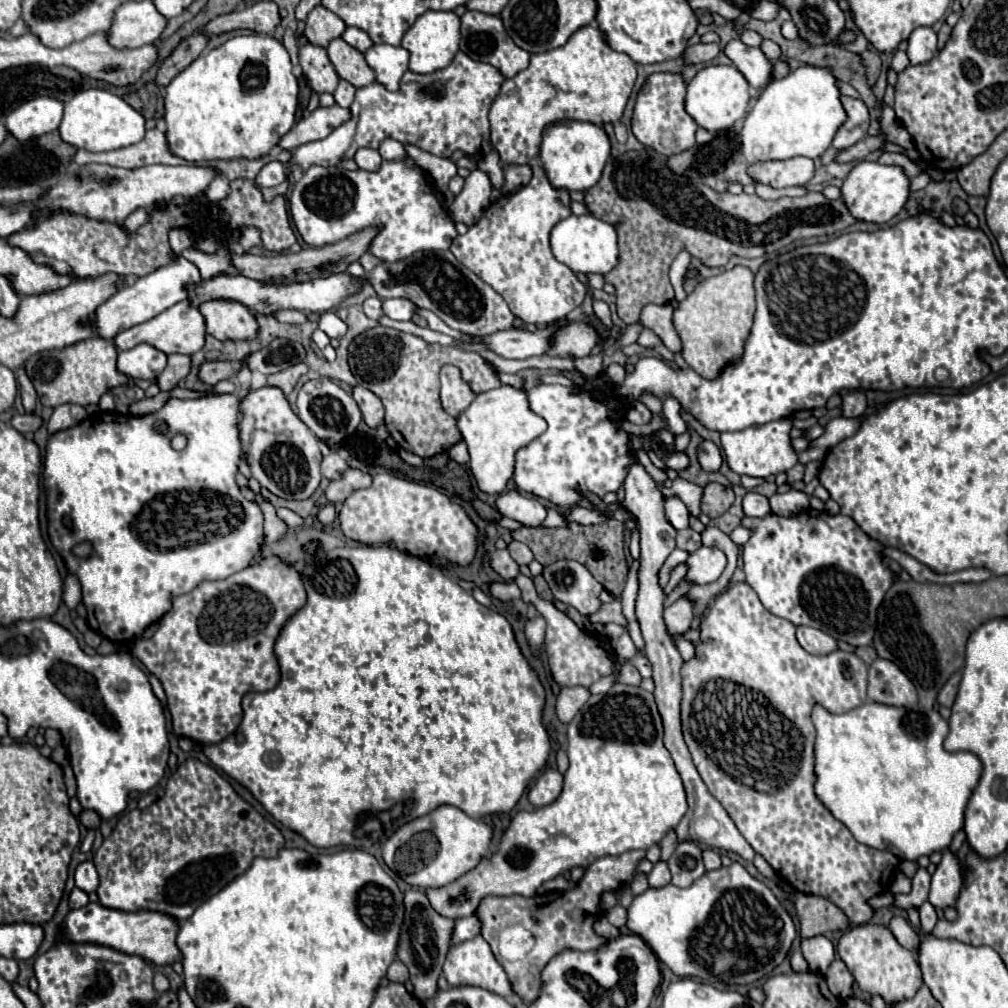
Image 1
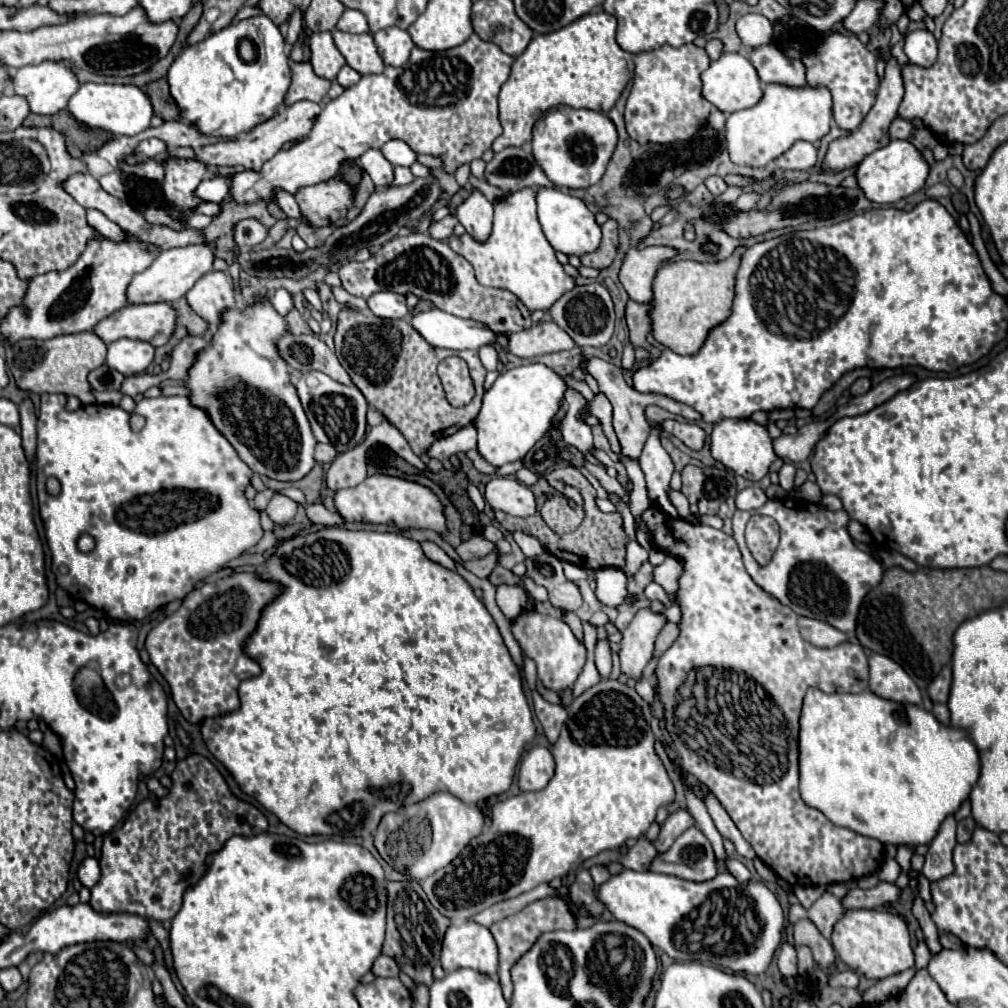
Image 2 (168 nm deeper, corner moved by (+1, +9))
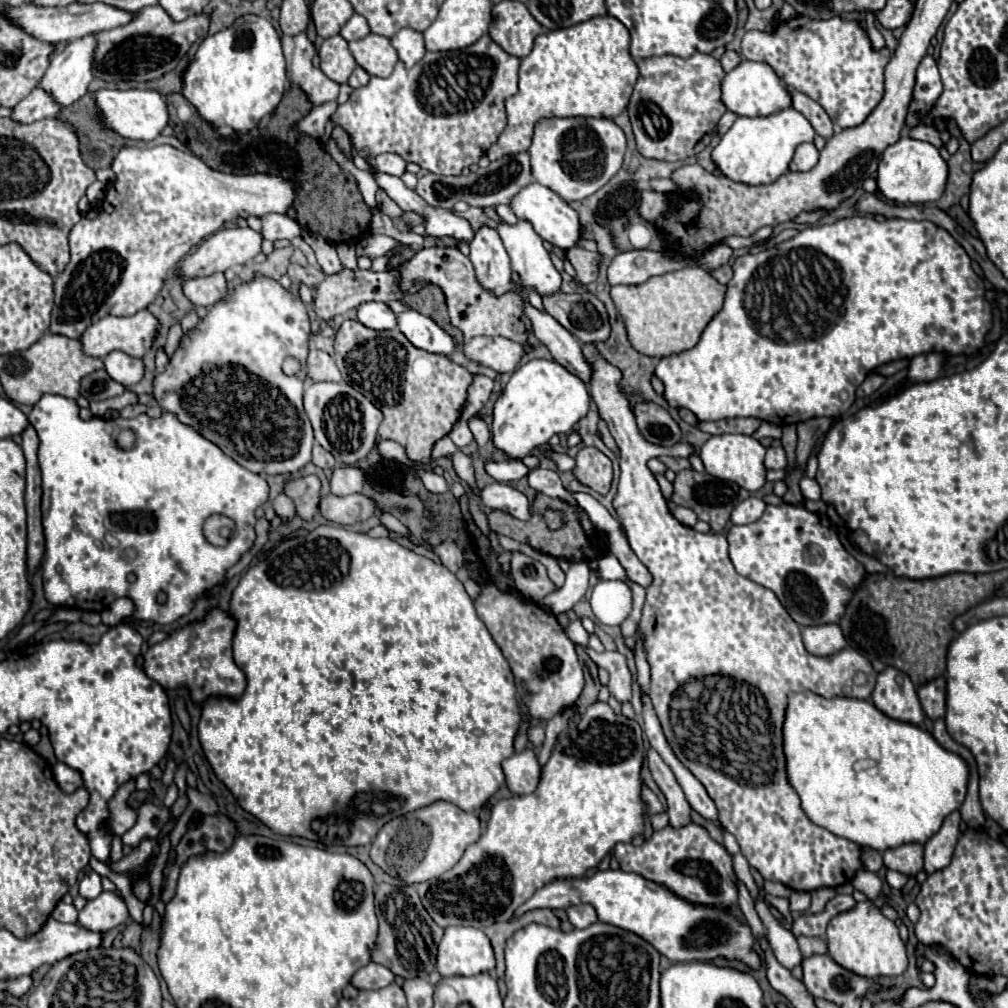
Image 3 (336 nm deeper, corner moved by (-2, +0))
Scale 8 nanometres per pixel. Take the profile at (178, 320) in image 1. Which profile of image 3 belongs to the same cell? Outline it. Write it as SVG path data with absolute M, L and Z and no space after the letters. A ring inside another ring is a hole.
M140 310L138 314L134 316L128 316L128 318L118 318L118 316L106 316L98 322L94 322L86 332L84 336L80 338L82 346L84 346L84 352L88 356L94 356L94 358L104 358L106 354L114 352L114 350L122 350L134 358L142 358L154 344L156 336L160 332L160 322L158 318L150 312L150 310Z

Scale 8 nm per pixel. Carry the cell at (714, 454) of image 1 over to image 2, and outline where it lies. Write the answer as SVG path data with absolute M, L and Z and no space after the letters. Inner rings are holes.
M667 419L661 423L661 427L669 433L669 435L675 435L679 437L687 447L691 449L701 449L703 443L705 443L705 431L697 425L697 423L679 423L679 421L673 421L673 419Z

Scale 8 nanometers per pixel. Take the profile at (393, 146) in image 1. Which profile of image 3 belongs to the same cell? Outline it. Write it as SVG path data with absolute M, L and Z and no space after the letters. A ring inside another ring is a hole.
M378 154L374 164L376 164L376 168L380 172L392 174L392 176L402 176L406 172L406 164L408 162L398 154Z

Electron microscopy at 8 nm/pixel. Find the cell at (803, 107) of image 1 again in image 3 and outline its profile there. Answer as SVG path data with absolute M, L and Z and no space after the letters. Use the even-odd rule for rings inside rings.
M794 108L780 110L764 118L738 116L732 128L722 136L720 144L712 152L712 160L724 172L726 178L744 184L770 184L789 170L794 150L804 142L814 142L814 128Z

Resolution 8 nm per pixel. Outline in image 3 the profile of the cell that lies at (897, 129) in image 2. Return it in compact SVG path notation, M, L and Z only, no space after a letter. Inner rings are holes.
M914 126L914 128L908 128L908 136L910 138L918 138L918 140L924 140L924 142L930 142L932 146L936 148L942 148L942 142L940 142L940 136L936 132L934 126Z

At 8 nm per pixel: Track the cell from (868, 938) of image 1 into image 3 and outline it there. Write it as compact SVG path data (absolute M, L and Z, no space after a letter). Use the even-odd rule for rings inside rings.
M858 902L856 908L834 916L828 922L828 954L846 970L864 976L900 976L908 968L906 946L900 940L898 926L880 914L872 902Z

